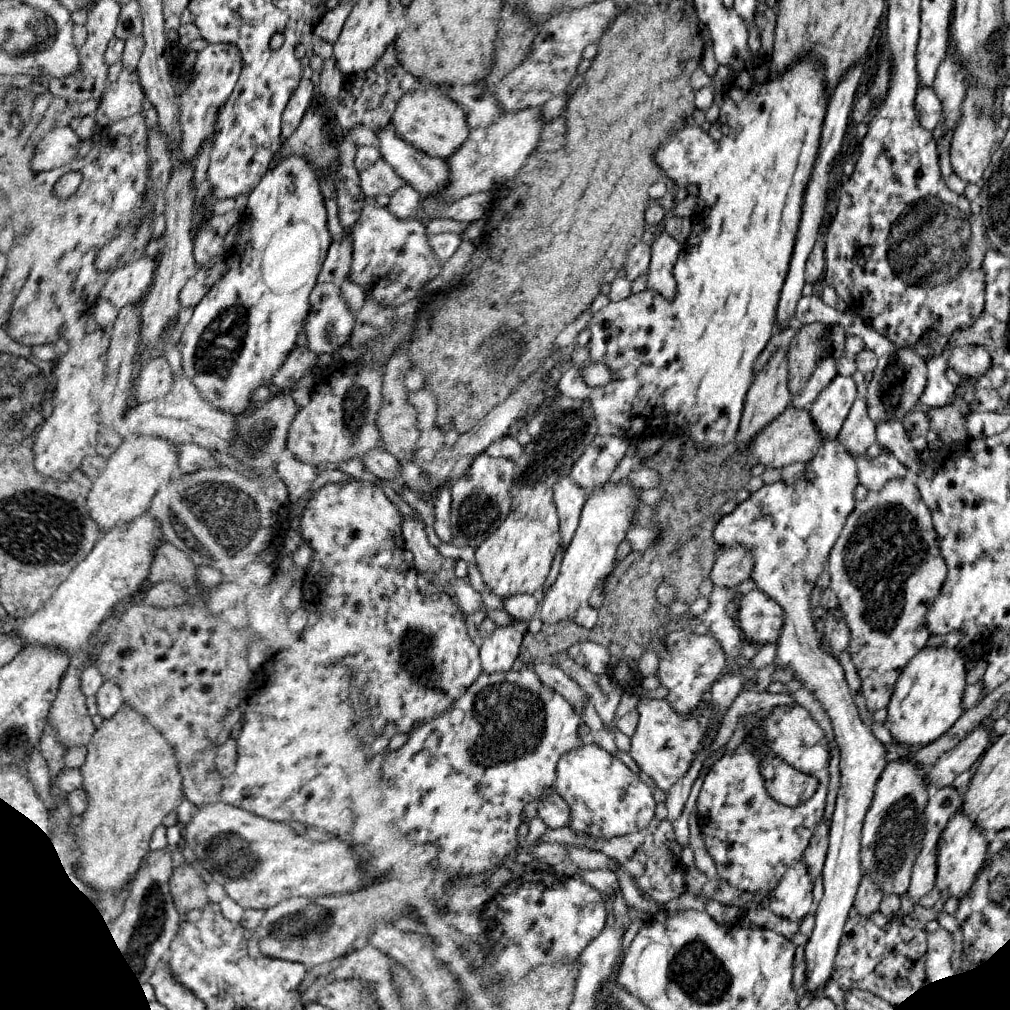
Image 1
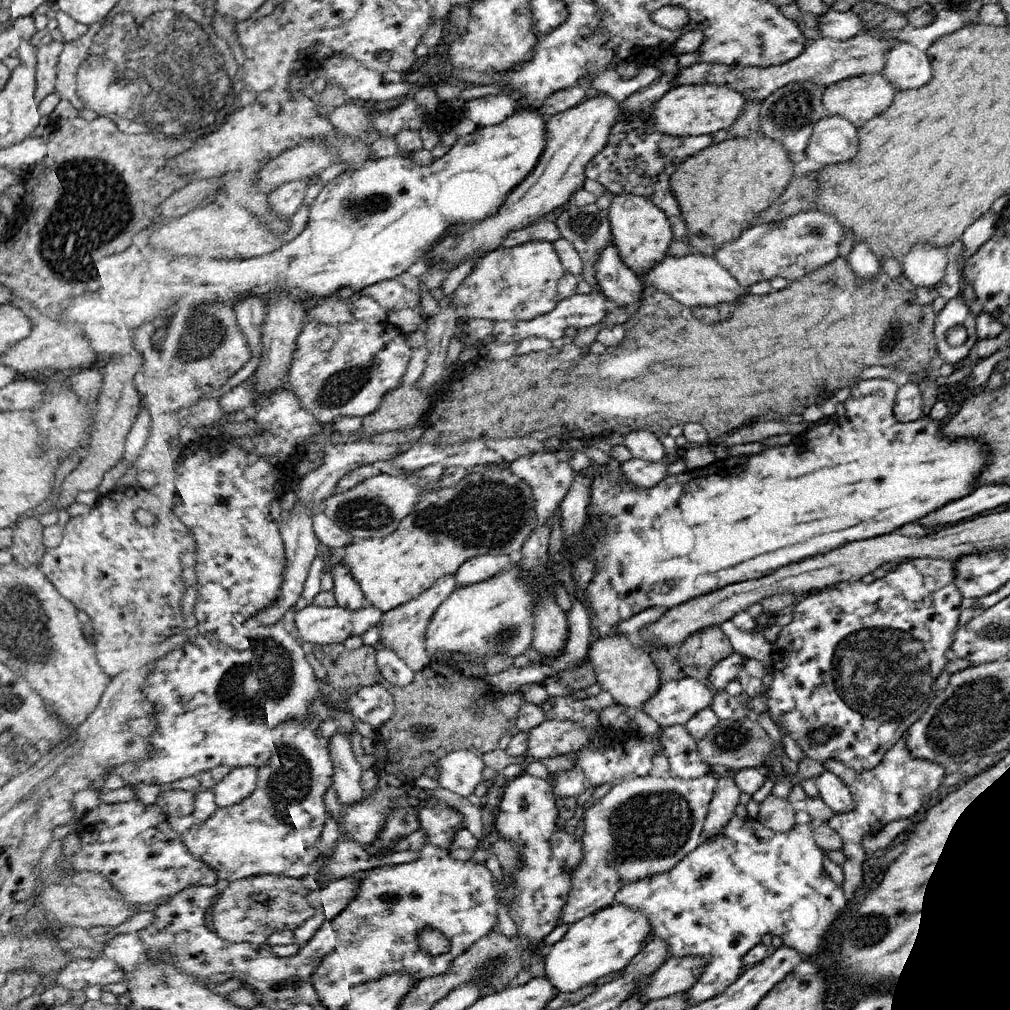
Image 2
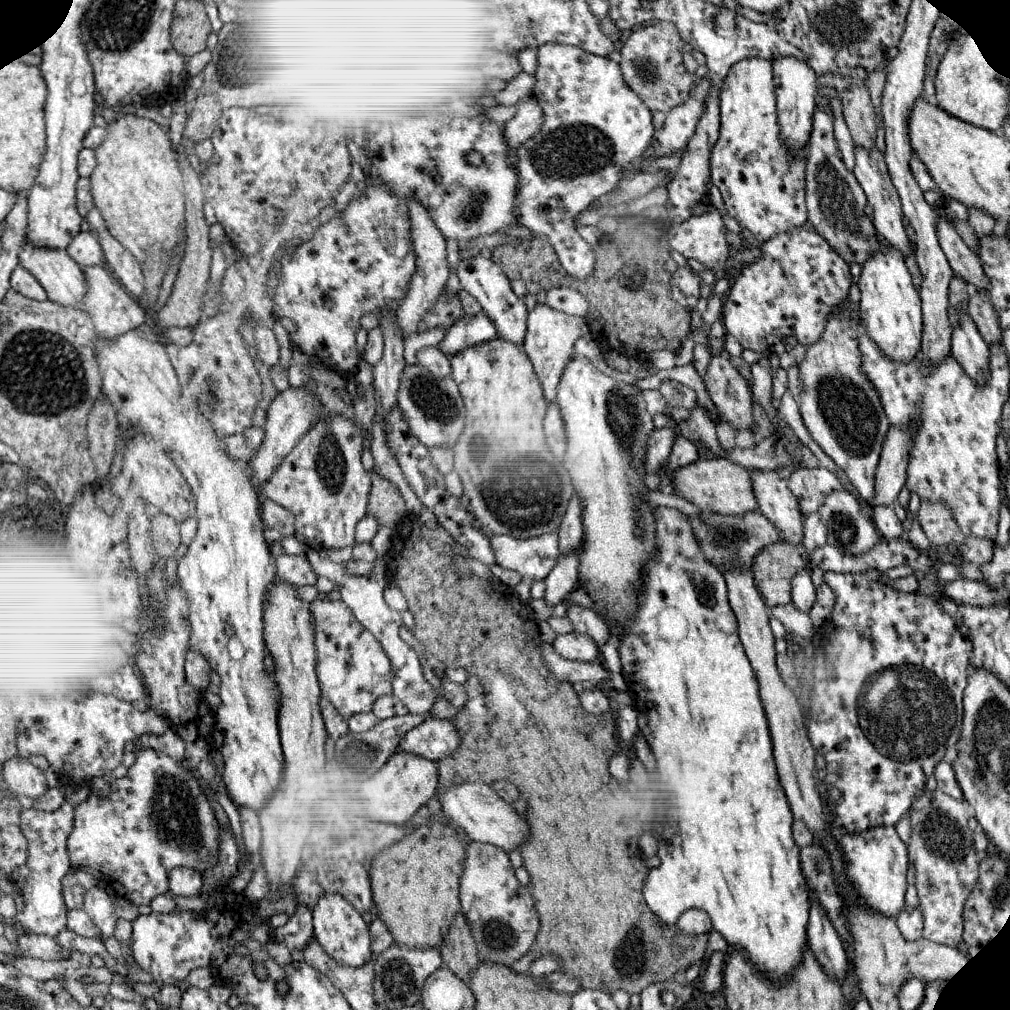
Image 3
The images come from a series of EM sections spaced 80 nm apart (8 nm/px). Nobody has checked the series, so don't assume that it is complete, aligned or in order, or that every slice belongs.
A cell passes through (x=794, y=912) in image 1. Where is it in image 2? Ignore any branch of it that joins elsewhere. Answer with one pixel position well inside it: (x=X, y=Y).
(x=359, y=1009)

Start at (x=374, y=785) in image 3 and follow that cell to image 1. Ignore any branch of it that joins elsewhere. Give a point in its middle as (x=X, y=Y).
(x=427, y=119)

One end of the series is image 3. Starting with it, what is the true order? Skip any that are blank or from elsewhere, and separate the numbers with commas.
3, 2, 1

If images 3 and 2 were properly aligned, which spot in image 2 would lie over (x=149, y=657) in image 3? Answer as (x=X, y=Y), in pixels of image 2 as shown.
(x=367, y=118)

